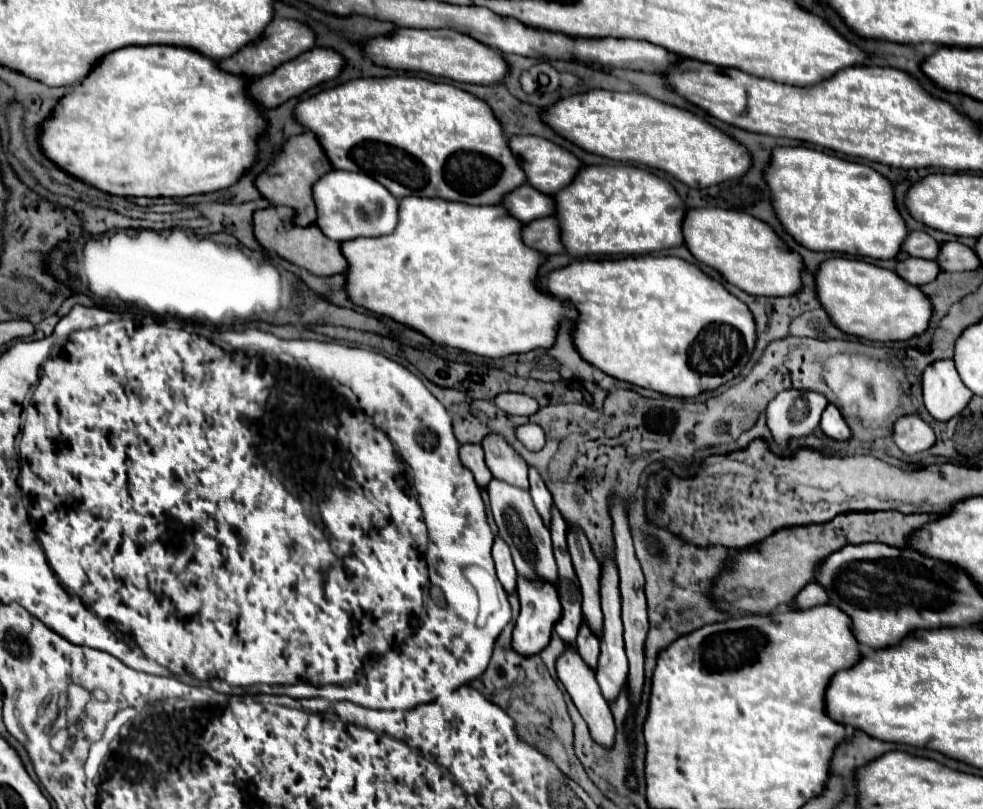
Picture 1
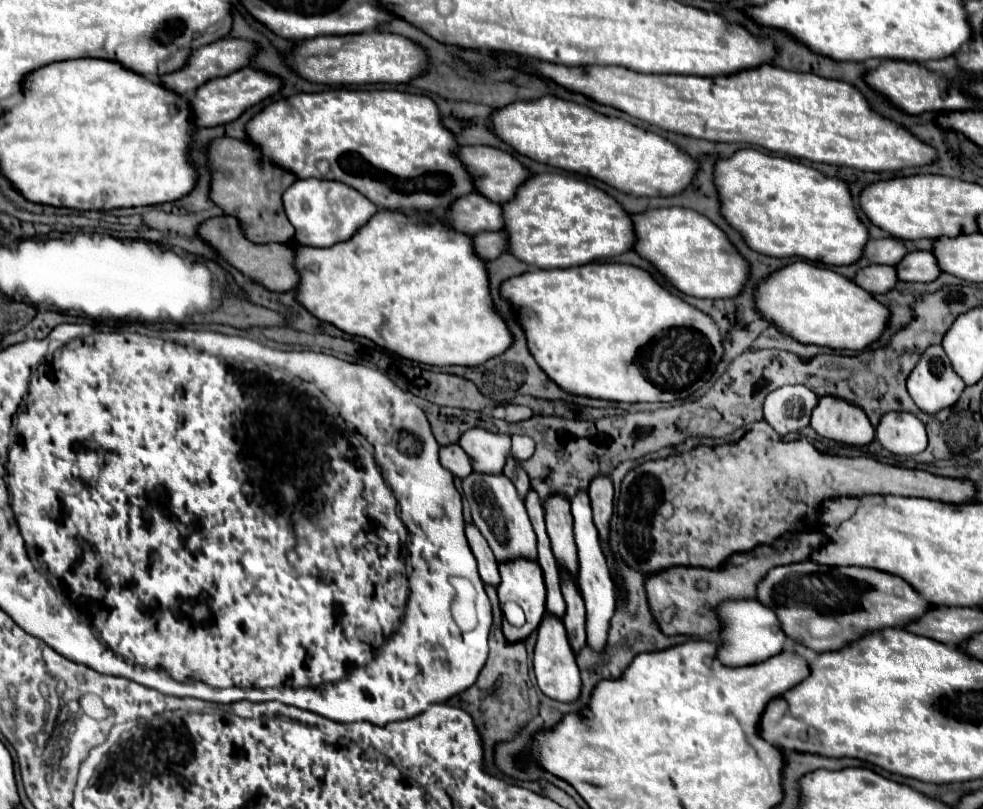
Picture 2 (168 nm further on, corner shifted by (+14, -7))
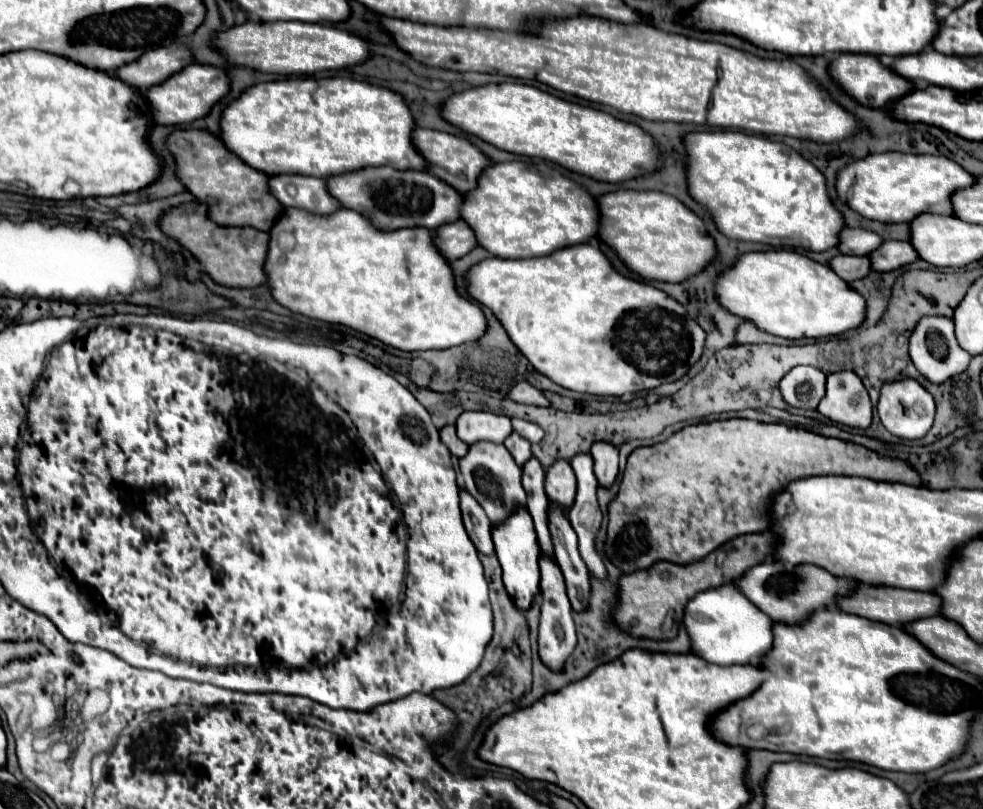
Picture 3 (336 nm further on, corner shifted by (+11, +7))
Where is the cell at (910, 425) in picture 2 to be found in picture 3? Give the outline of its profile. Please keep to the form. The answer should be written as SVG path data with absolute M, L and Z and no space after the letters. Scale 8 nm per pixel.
M900 380L892 384L882 386L880 402L878 402L878 416L884 424L884 428L904 440L918 440L928 434L934 420L934 400L932 396L914 380Z

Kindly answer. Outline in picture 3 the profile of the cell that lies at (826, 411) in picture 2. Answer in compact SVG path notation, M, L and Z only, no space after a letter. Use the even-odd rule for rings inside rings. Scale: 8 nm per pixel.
M836 372L828 376L826 396L818 404L818 412L832 422L852 428L868 428L872 424L868 392L854 372ZM852 398L858 398L858 402L852 402Z

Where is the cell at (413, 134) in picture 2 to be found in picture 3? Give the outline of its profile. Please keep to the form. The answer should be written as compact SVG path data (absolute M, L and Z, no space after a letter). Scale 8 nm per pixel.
M290 78L262 82L248 88L238 100L230 102L222 114L220 138L250 166L268 174L308 174L318 178L348 174L368 166L390 166L394 170L428 170L428 160L412 140L414 116L400 92L354 78Z

